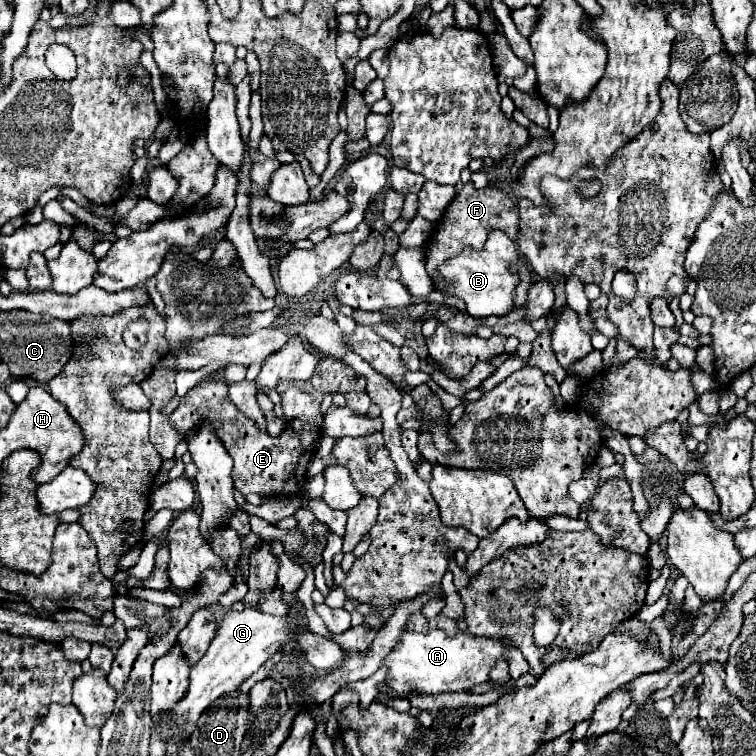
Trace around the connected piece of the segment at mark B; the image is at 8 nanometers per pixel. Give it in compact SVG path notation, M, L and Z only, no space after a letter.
M493 230L485 244L483 250L473 250L473 248L465 248L461 254L445 260L443 264L439 264L437 274L443 280L443 284L433 282L435 290L447 294L447 296L455 296L459 300L465 302L465 310L475 316L475 318L487 318L487 316L503 316L507 312L513 310L513 292L515 292L515 274L509 272L509 264L515 262L517 256L517 248L513 244L513 240L503 234L501 230Z

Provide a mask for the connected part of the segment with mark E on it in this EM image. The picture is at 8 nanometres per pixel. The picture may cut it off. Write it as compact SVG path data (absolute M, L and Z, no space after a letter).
M321 360L311 380L307 382L283 380L283 384L279 384L277 392L281 396L283 416L287 424L279 436L269 436L265 430L261 430L253 420L249 420L241 410L237 410L231 404L225 382L209 380L207 384L197 384L187 392L177 410L169 414L169 422L187 440L193 432L197 432L201 422L209 420L211 428L215 430L215 434L219 436L225 450L235 462L231 476L239 492L265 492L271 496L291 498L303 494L303 484L307 480L307 466L319 448L321 428L323 428L323 412L321 412L323 396L343 394L347 406L353 412L365 414L371 406L371 398L367 396L365 386L367 384L363 384L363 376L355 374L353 368L349 368L345 362Z

